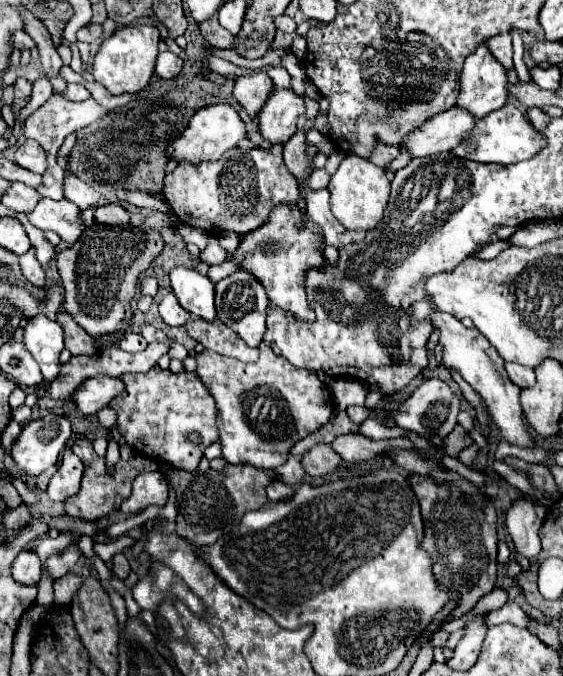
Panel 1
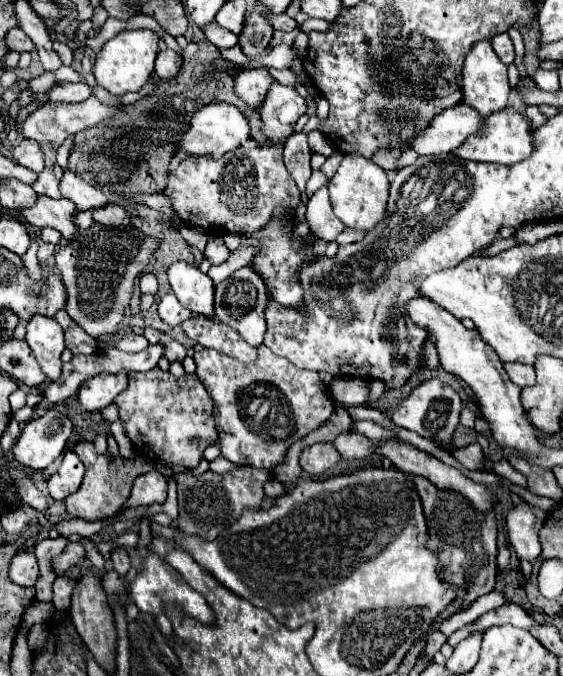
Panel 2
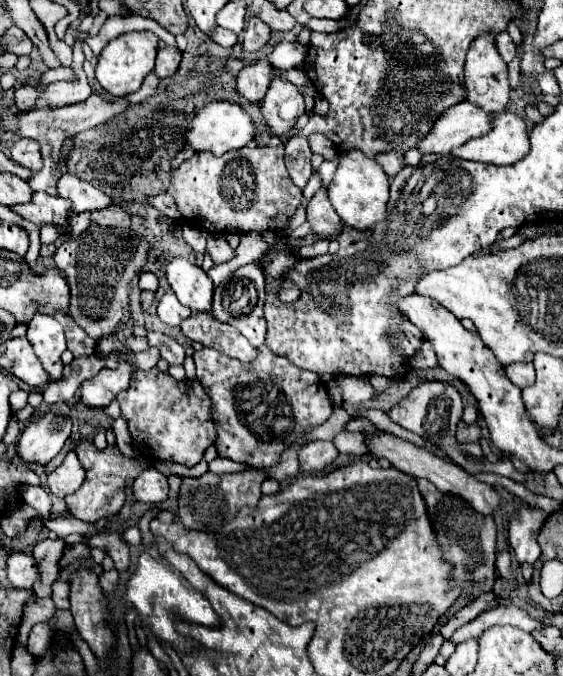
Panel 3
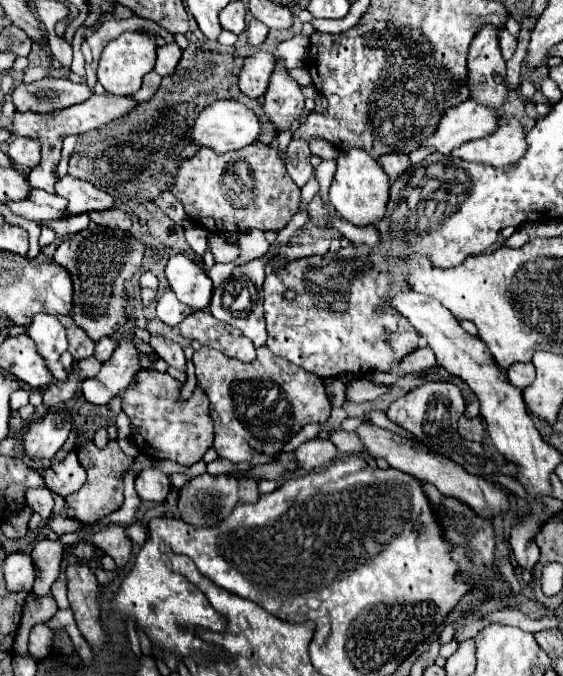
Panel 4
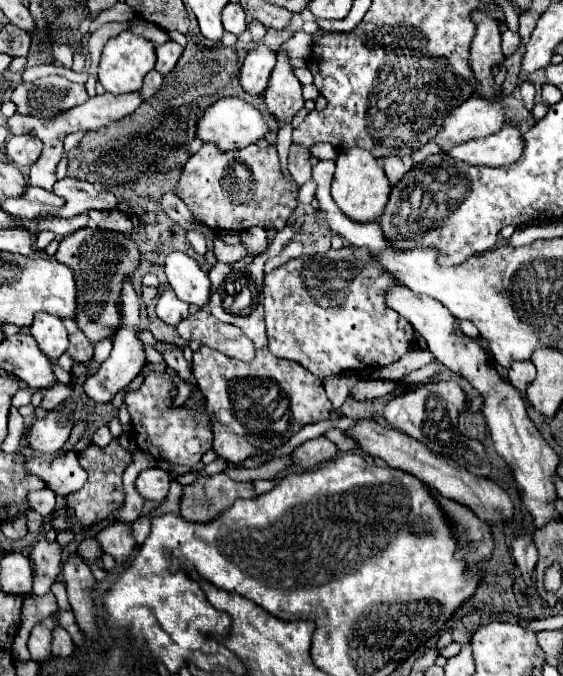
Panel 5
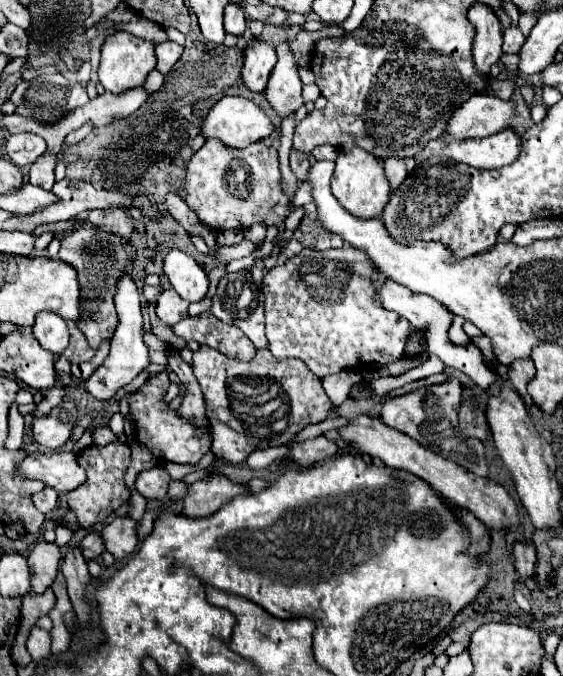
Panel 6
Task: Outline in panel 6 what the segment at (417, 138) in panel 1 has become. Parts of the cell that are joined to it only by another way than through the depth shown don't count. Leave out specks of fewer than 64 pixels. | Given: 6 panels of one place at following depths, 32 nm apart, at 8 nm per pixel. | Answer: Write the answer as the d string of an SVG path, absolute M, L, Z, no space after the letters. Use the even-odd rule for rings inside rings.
M474 94L460 106L460 110L452 112L442 138L452 136L456 140L468 140L496 134L510 126L514 114L510 102L500 100L494 94Z

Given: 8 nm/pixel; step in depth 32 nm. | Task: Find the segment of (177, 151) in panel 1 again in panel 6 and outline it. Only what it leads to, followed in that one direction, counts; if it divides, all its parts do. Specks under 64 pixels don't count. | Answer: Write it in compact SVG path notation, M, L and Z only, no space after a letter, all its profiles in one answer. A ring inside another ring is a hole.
M224 96L220 98L206 114L202 126L200 126L200 134L208 140L208 138L216 138L220 140L226 148L246 148L266 136L270 136L274 132L272 122L268 120L268 116L250 100L240 98L240 96Z

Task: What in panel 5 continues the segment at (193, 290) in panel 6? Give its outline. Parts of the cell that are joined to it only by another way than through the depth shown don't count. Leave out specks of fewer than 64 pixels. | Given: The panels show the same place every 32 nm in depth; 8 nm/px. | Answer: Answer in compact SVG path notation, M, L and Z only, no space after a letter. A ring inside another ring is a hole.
M172 252L166 258L166 276L176 292L176 296L194 306L204 306L208 304L210 298L210 278L208 274L198 266L194 258L190 258L184 252Z

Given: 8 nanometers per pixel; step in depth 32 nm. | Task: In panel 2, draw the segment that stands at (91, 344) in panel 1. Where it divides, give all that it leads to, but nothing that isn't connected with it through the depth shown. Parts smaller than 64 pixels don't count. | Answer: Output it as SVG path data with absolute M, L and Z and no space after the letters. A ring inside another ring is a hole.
M60 310L56 314L56 320L60 320L64 332L66 332L66 348L72 352L72 354L92 354L98 350L98 342L88 336L68 314L66 310Z

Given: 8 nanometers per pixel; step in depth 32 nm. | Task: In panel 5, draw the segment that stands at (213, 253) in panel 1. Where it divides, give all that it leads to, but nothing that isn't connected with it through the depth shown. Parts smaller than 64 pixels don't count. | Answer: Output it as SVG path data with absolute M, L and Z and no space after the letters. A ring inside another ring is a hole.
M218 236L214 238L214 256L218 262L238 262L244 256L244 244L234 244L228 246L224 244Z

